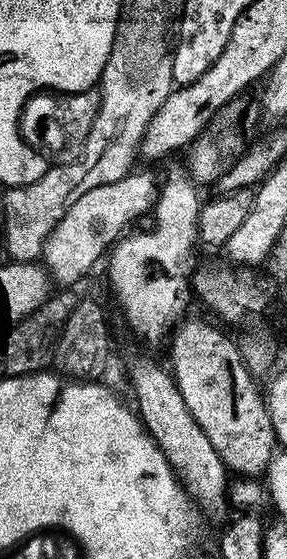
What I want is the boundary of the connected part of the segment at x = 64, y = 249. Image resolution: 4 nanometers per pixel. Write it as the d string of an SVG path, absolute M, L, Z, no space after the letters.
M129 171L118 182L86 190L86 194L82 194L82 198L78 198L78 202L66 210L58 226L54 226L48 241L44 243L42 264L57 285L76 286L72 284L78 283L99 262L100 255L102 260L125 229L132 226L127 224L134 223L139 216L147 217L153 211L158 191L157 177L152 177L148 172L136 171Z

